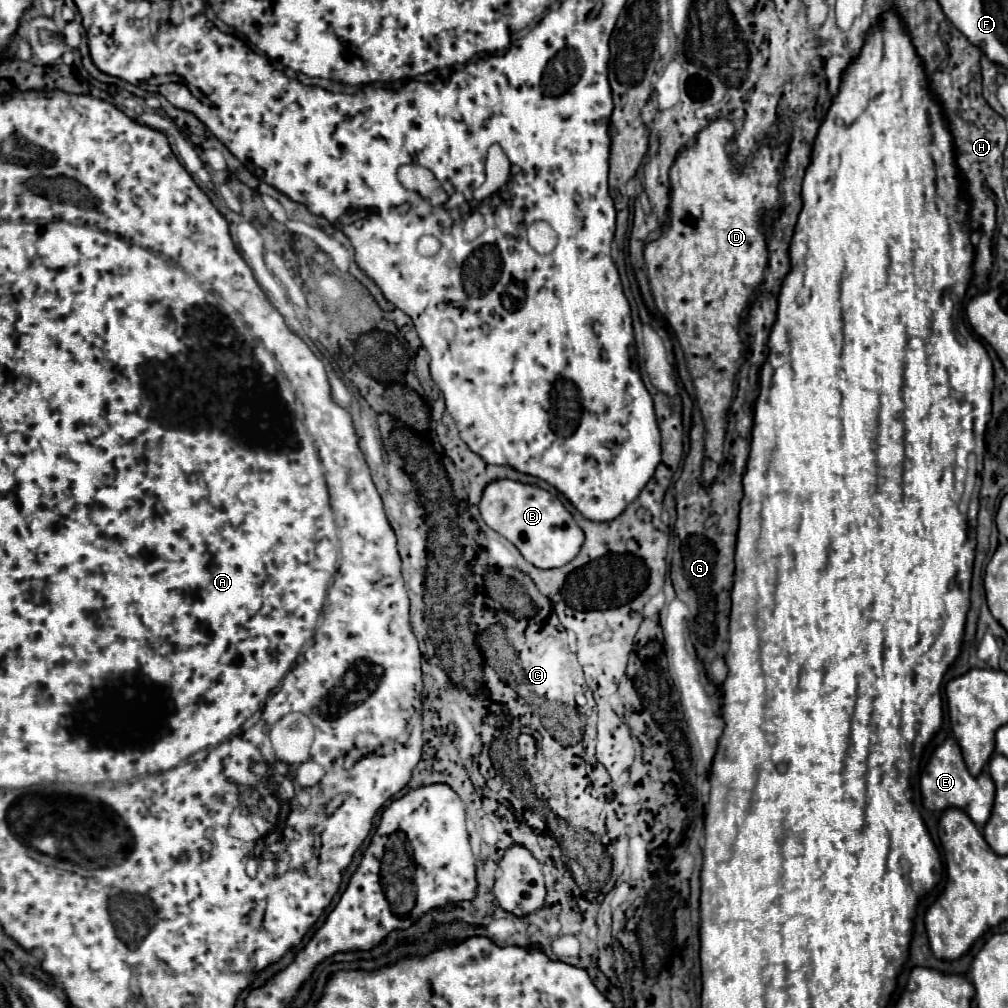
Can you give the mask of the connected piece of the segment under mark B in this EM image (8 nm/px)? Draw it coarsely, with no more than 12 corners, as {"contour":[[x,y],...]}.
{"contour":[[495,480],[487,526],[537,568],[565,566],[583,530],[547,490]]}

